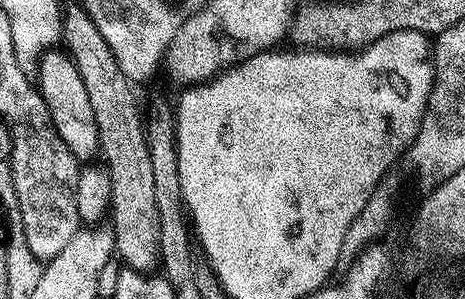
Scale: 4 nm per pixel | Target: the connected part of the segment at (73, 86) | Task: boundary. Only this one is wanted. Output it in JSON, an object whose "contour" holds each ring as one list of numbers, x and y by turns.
{"contour":[[48,51,41,56,36,88,48,107,48,115,52,115,52,123,60,139,64,139,68,151,72,151,72,155,79,162,86,163,93,158,90,157,93,153,95,156,99,152,98,128,96,115,92,115,92,99,88,99,88,91,84,91,84,83,74,62,65,52,58,52]]}

